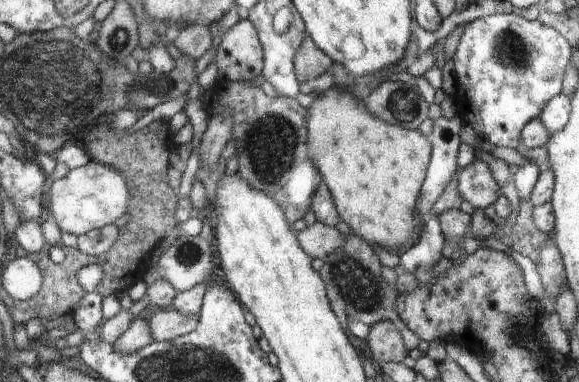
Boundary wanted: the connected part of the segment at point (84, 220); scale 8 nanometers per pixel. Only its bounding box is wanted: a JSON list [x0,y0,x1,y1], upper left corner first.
[50,159,130,237]

